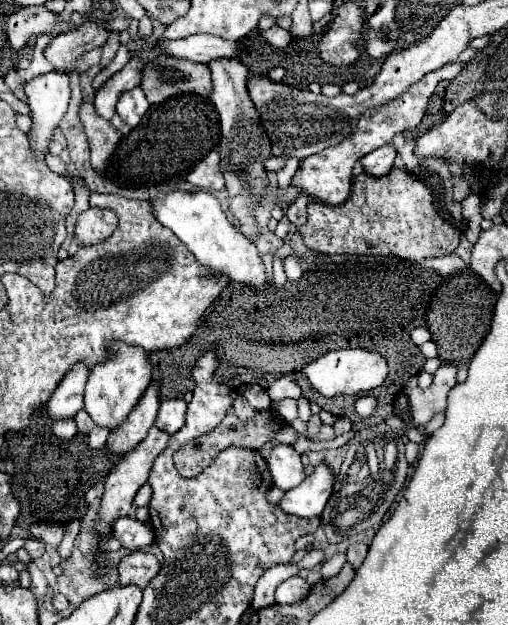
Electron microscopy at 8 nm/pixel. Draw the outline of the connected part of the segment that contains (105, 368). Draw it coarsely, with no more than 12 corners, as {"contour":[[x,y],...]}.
{"contour":[[138,346],[90,370],[84,410],[114,430],[150,386]]}

